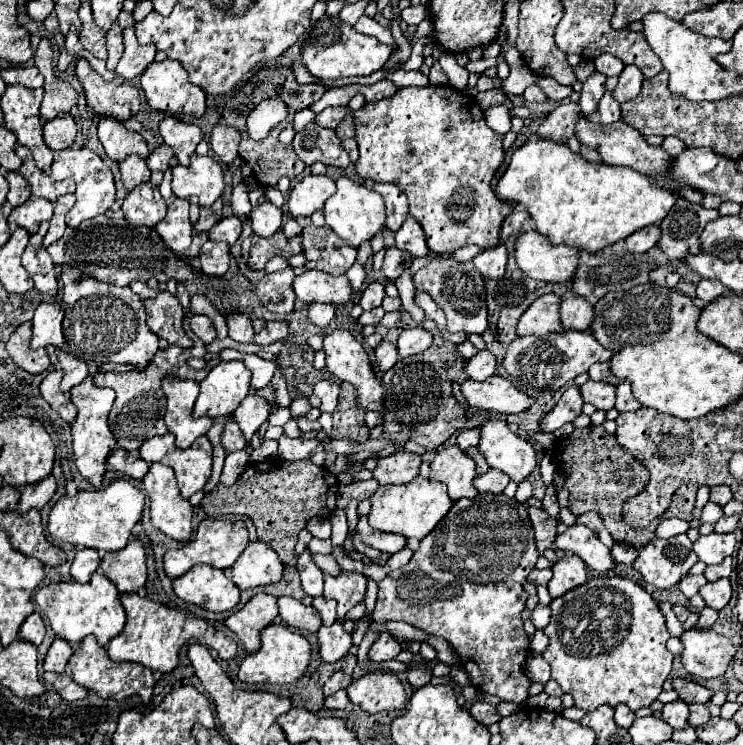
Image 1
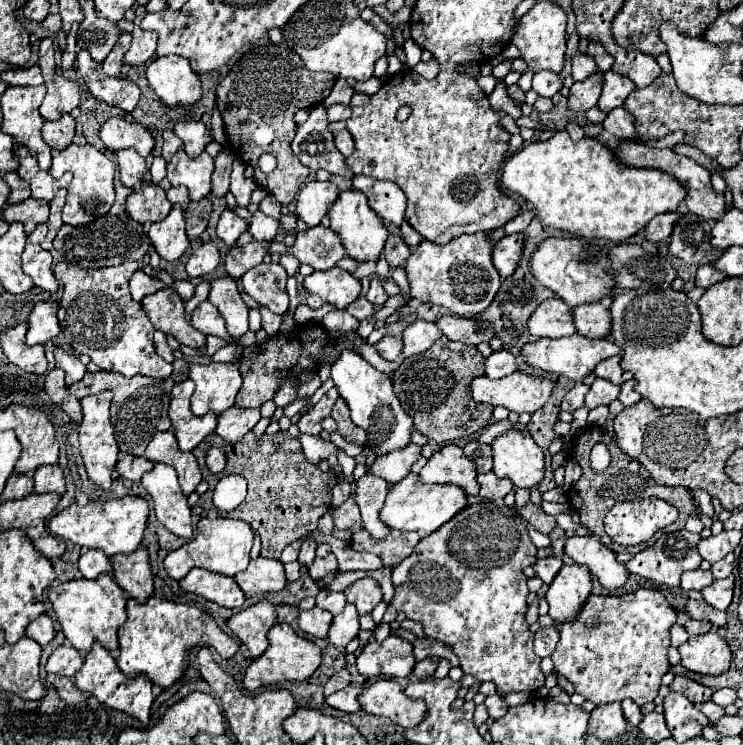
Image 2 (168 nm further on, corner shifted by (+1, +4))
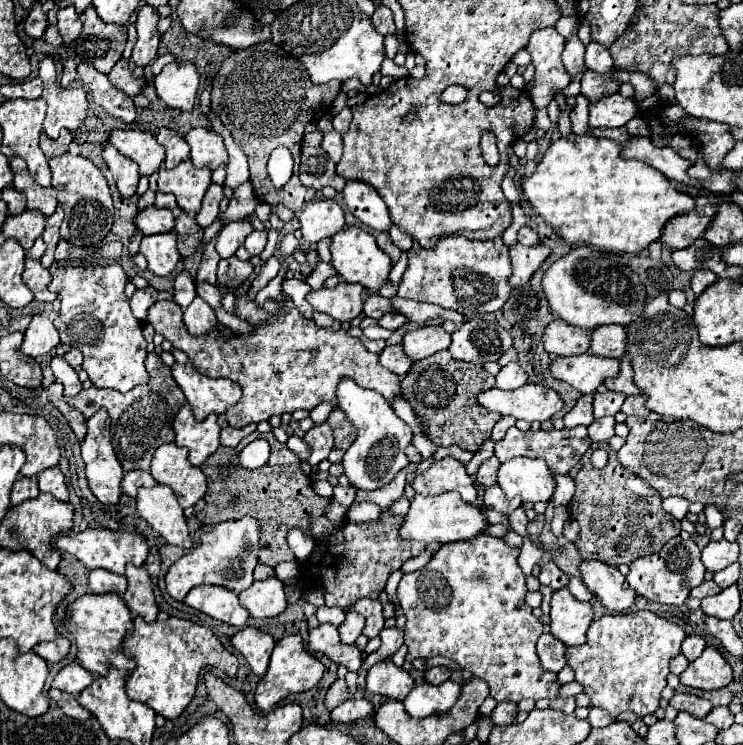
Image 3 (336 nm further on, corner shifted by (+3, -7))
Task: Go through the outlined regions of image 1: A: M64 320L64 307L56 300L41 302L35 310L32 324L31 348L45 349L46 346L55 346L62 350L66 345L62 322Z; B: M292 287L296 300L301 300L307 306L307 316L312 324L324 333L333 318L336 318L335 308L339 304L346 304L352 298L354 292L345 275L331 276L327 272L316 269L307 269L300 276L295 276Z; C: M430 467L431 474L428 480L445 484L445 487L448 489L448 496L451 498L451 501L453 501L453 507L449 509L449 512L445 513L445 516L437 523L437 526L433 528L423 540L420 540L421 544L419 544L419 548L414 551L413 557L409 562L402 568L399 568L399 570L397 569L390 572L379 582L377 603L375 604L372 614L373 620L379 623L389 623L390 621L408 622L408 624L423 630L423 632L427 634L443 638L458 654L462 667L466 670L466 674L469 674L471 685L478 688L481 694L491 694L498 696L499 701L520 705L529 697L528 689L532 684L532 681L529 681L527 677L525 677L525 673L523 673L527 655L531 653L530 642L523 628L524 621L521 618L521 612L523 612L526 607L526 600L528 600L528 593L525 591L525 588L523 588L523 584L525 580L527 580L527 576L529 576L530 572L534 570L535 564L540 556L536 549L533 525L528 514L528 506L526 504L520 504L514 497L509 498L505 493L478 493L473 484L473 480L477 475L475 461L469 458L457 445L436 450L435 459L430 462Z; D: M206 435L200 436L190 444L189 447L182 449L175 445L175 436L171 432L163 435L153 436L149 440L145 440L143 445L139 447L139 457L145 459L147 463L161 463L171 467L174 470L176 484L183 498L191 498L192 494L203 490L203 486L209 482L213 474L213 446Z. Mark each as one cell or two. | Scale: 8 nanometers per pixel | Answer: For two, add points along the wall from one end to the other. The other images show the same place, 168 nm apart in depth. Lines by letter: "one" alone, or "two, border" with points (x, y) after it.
A: one
B: two, border (307, 306), (311, 302), (328, 302), (335, 306)
C: two, border (477, 492), (472, 497), (460, 497), (453, 501)
D: one

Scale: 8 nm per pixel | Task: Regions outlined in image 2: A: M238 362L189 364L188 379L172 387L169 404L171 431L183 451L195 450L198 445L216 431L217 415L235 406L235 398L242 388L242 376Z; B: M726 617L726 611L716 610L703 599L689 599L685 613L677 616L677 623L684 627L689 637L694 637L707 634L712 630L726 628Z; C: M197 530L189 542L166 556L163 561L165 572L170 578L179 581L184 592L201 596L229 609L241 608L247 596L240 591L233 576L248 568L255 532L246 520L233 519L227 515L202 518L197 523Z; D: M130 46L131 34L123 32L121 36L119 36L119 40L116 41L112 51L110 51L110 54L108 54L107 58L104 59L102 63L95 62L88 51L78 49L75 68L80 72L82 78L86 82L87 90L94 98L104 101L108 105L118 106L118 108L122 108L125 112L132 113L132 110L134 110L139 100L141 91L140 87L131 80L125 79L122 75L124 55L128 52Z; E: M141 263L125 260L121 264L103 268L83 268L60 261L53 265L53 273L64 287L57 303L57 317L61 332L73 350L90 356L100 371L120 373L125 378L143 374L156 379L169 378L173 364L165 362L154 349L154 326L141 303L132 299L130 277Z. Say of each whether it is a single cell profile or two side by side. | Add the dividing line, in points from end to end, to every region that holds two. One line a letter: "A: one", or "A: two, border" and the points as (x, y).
A: two, border (188, 379), (194, 385), (189, 399), (189, 410), (197, 416), (208, 411), (217, 414)
B: two, border (684, 614), (694, 619), (706, 620), (714, 629)
C: two, border (232, 577), (216, 571), (194, 567), (179, 581)
D: two, border (101, 63), (102, 69), (108, 75), (118, 78), (122, 77)
E: one

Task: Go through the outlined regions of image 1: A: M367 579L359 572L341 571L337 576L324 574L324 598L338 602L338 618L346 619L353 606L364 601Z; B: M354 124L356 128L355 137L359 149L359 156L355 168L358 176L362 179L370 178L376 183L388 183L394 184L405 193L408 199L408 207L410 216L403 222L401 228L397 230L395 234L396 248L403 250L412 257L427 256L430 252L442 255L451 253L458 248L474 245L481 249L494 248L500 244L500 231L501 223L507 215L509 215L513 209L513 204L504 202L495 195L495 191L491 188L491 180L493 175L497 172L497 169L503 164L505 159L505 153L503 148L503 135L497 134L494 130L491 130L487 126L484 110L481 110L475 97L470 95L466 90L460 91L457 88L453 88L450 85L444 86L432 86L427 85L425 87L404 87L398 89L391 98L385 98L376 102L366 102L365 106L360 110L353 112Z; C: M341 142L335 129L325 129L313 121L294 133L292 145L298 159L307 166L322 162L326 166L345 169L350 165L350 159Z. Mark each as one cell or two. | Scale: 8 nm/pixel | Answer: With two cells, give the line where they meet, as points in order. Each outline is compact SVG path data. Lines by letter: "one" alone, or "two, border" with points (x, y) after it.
A: one
B: two, border (410, 216), (412, 215), (422, 227), (426, 245), (430, 251)
C: one

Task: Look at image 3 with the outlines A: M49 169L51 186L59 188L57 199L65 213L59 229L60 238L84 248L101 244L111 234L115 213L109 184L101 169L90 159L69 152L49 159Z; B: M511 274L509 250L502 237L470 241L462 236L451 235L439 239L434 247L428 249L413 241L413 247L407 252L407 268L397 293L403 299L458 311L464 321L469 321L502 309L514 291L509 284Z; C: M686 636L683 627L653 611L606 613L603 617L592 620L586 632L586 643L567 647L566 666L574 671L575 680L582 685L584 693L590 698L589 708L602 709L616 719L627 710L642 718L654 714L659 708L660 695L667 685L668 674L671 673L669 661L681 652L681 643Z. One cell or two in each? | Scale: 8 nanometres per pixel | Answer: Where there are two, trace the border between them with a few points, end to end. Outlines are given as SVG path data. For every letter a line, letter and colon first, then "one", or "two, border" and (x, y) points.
A: one
B: one
C: one

